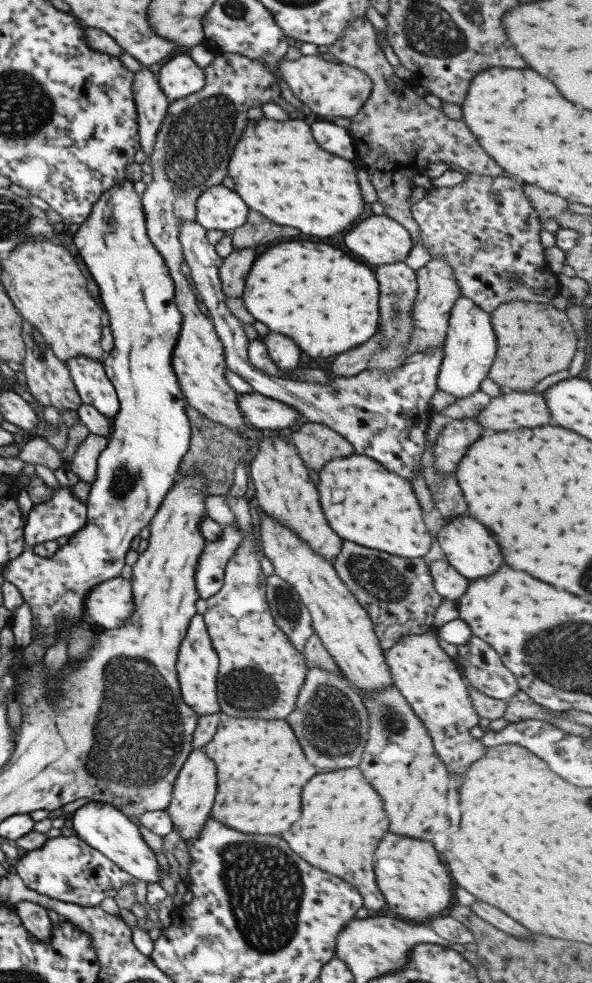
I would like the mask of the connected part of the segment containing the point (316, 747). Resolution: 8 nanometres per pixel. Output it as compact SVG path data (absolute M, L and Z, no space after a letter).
M312 663L299 690L294 712L286 720L290 722L294 734L298 736L306 758L310 760L310 764L316 766L318 772L352 768L352 766L358 766L358 762L362 760L362 753L369 735L368 713L359 693L354 688L349 687L344 677L326 672Z

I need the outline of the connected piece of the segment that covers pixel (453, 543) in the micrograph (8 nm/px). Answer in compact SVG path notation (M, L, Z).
M466 516L452 518L434 536L440 543L440 548L446 555L446 560L468 580L478 580L482 576L488 576L502 566L502 554L500 554L498 544L490 536L486 526L478 520L472 520L472 518L466 518Z

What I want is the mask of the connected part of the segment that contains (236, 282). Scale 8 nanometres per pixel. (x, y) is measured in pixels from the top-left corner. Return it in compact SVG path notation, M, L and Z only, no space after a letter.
M234 248L223 260L222 266L219 267L219 277L226 297L242 296L246 276L248 276L254 260L256 260L256 252L253 248Z

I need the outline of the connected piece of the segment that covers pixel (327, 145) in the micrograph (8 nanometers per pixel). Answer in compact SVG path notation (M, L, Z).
M329 119L324 121L314 121L312 124L312 134L326 152L336 154L340 158L352 160L356 157L354 139L349 134L348 129L332 123Z

